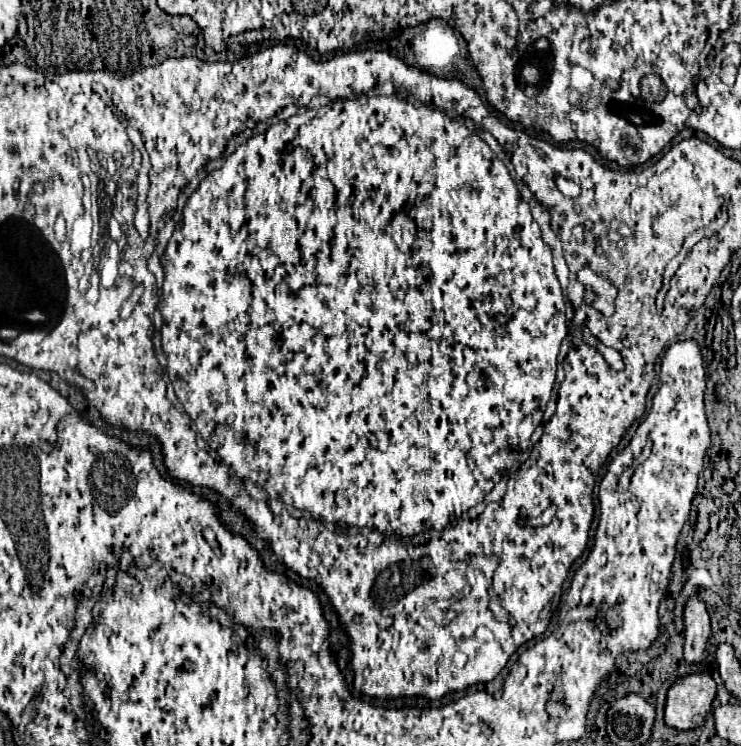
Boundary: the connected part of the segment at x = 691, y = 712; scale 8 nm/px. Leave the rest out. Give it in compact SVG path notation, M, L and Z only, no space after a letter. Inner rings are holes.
M691 673L677 677L667 691L665 723L675 729L701 727L715 699L715 691L717 687L709 673Z

